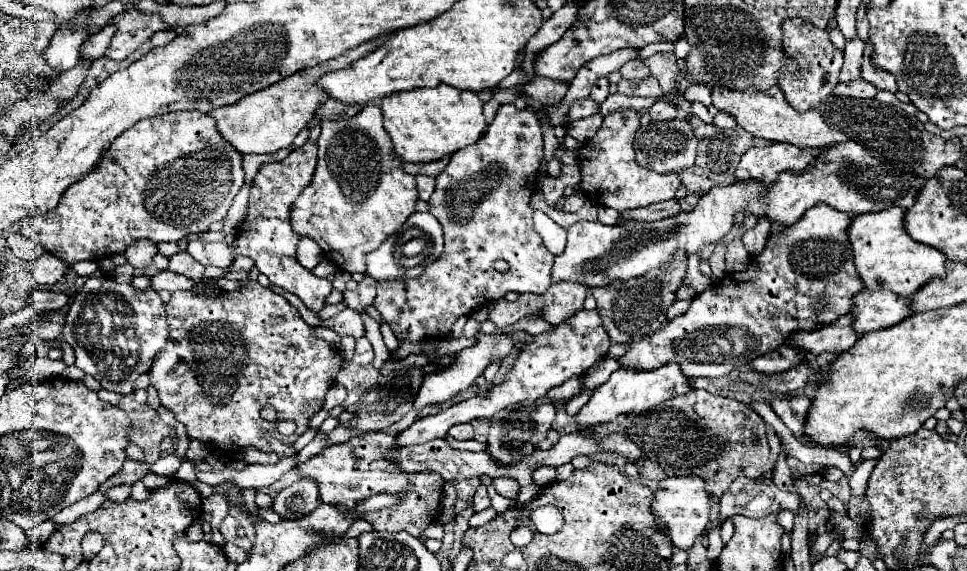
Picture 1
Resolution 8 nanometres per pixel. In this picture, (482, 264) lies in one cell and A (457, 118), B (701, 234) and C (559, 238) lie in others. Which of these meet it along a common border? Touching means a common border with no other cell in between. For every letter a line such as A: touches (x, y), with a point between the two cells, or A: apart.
A: touches (470, 144)
B: touches (551, 269)
C: touches (541, 237)

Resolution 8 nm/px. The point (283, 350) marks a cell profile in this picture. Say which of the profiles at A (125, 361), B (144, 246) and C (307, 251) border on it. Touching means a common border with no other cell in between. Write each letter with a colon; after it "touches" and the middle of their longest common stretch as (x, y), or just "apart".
A: touches (167, 339)
B: apart
C: apart

